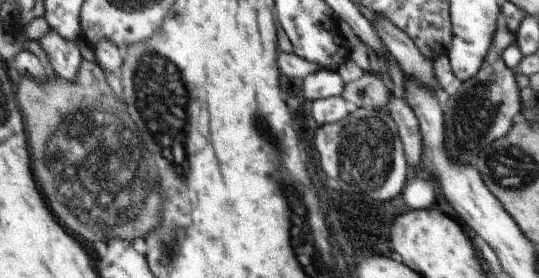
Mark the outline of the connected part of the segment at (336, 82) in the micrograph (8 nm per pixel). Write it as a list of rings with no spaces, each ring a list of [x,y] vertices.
[[[322,69],[303,78],[304,96],[314,102],[318,99],[341,95],[345,83],[336,70]]]

